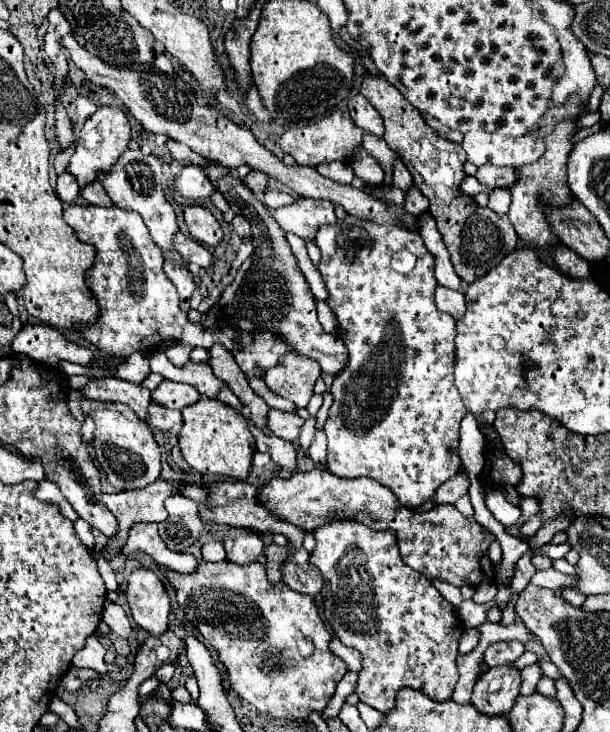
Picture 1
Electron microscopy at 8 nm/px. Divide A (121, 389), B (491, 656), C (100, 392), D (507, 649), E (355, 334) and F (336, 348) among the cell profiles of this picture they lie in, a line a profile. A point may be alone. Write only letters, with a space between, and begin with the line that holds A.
A C
B D
E
F

